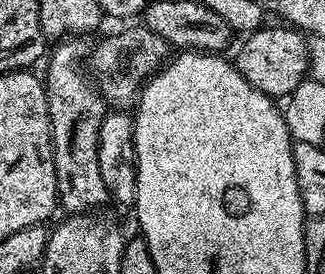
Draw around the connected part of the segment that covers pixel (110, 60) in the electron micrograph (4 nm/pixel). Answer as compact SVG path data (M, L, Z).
M136 25L128 31L119 31L116 35L101 40L96 47L94 44L89 55L89 75L99 88L104 104L115 109L127 109L138 100L143 84L168 55L169 48L164 39L157 37L157 33L153 33L148 27Z

